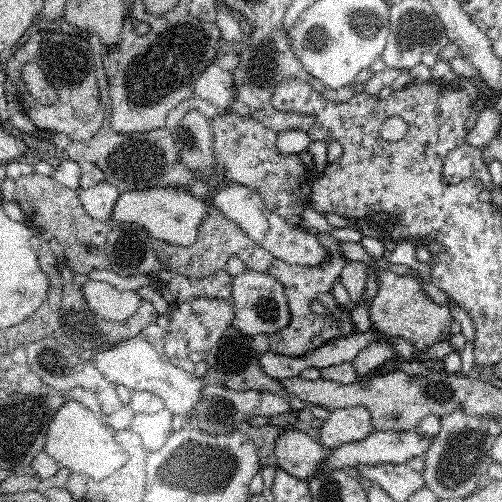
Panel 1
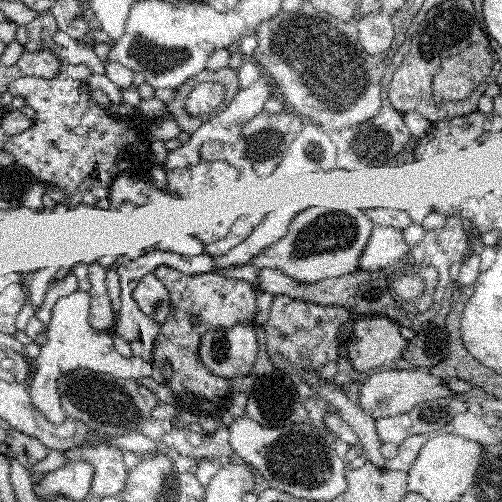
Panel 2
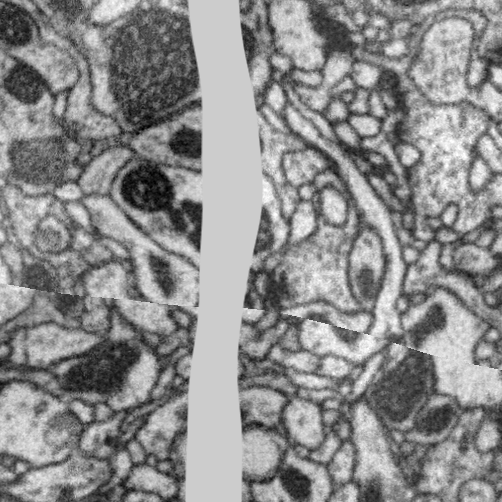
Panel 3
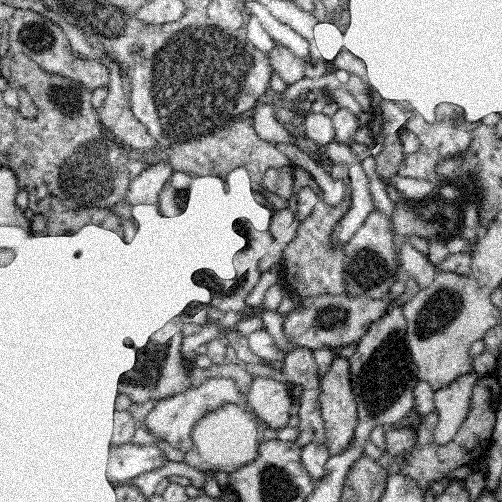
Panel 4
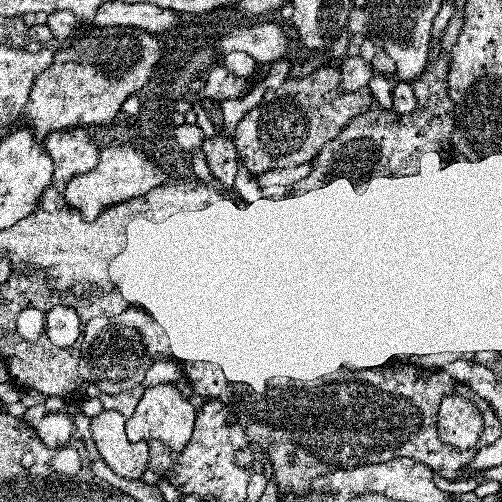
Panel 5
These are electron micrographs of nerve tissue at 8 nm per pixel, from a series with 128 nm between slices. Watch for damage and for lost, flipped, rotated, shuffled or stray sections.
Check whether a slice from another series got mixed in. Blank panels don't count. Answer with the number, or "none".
5

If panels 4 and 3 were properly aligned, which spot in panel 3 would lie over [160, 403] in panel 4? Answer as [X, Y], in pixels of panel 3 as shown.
[135, 416]

